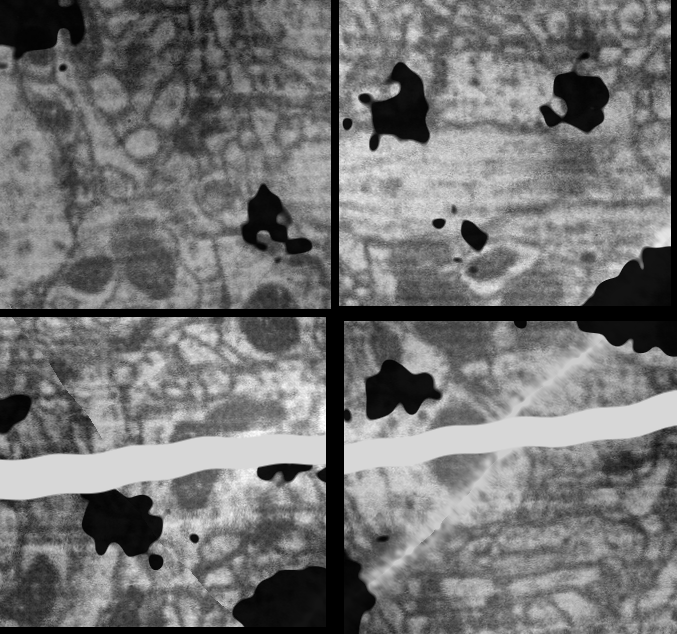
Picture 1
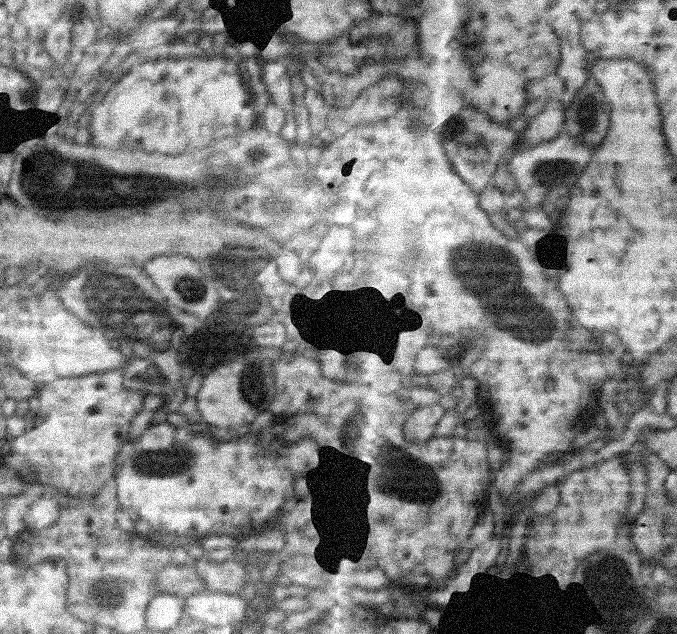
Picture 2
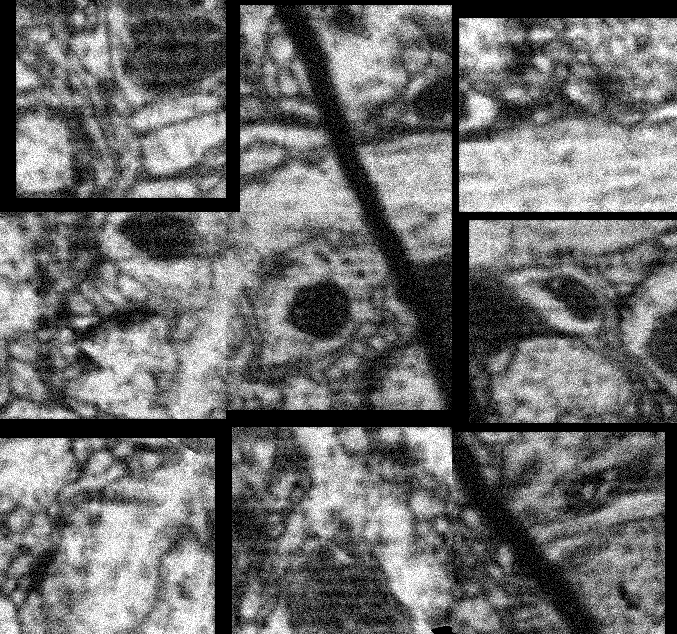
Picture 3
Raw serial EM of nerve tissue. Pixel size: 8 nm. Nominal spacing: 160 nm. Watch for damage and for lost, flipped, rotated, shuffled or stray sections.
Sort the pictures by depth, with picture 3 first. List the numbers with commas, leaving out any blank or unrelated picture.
3, 1, 2

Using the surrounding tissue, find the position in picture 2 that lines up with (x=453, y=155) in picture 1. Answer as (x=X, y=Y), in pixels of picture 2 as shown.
(x=216, y=165)

